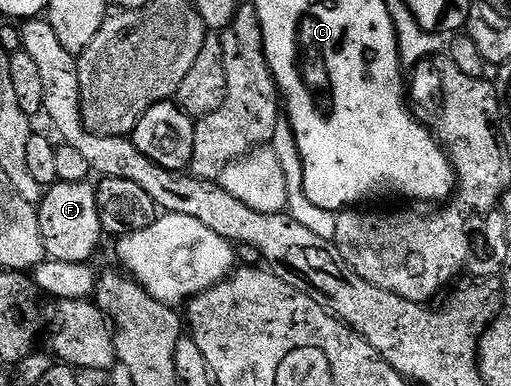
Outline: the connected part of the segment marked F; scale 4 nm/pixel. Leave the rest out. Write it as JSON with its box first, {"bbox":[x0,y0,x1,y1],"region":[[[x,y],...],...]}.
{"bbox":[37,180,105,263],"region":[[[90,180],[81,183],[58,182],[46,190],[43,200],[37,206],[39,226],[41,227],[41,239],[47,252],[47,257],[61,263],[87,263],[91,256],[99,249],[99,240],[105,237],[101,227],[101,219],[97,215],[97,195],[95,185]]]}

